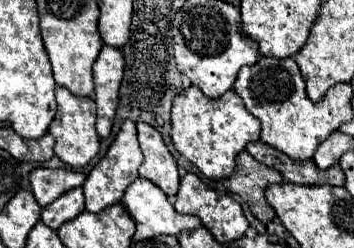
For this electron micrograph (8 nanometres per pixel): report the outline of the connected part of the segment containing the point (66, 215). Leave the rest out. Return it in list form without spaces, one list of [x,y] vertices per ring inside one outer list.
[[[81,187],[71,189],[67,193],[63,193],[57,201],[49,203],[47,207],[43,207],[41,213],[41,221],[51,227],[57,229],[61,223],[67,223],[71,219],[75,219],[79,213],[85,211],[85,203],[83,203],[83,191]]]

